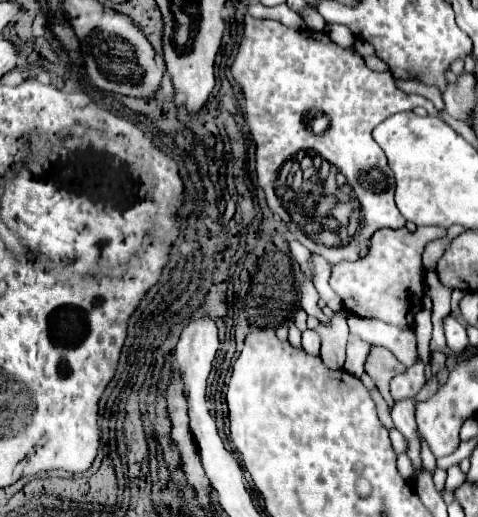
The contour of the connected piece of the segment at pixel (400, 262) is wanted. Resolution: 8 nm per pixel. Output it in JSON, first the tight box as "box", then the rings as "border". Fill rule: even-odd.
{"box":[330,226,446,328],"border":[[[420,226],[416,232],[408,228],[378,230],[370,240],[368,256],[358,262],[340,262],[332,268],[330,286],[342,298],[344,308],[362,318],[376,318],[398,328],[410,328],[414,316],[422,308],[424,268],[422,252],[432,240],[444,238],[446,228]]]}

